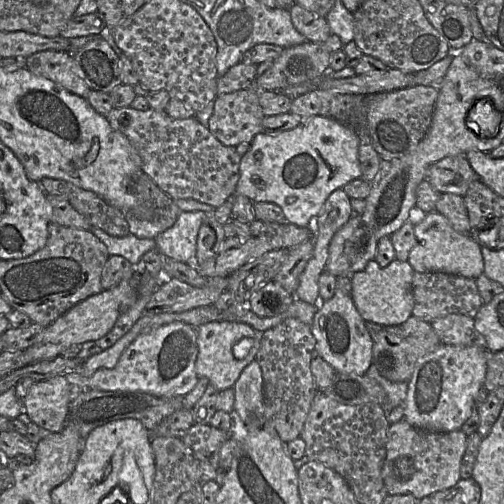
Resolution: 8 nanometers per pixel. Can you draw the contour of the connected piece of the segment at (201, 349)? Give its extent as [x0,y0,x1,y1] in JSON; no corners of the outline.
[197,321,261,391]

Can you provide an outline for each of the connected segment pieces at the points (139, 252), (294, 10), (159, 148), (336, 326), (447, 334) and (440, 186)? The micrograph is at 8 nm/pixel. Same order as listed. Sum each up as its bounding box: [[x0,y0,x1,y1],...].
[[89,227,156,266],[290,3,332,44],[106,106,241,208],[311,288,373,373],[431,314,477,346],[425,155,478,196]]

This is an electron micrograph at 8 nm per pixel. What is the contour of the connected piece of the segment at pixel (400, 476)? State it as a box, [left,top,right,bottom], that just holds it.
[382,419,467,501]

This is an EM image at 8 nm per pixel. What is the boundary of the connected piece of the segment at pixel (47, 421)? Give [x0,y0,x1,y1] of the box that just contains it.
[23,375,71,432]

